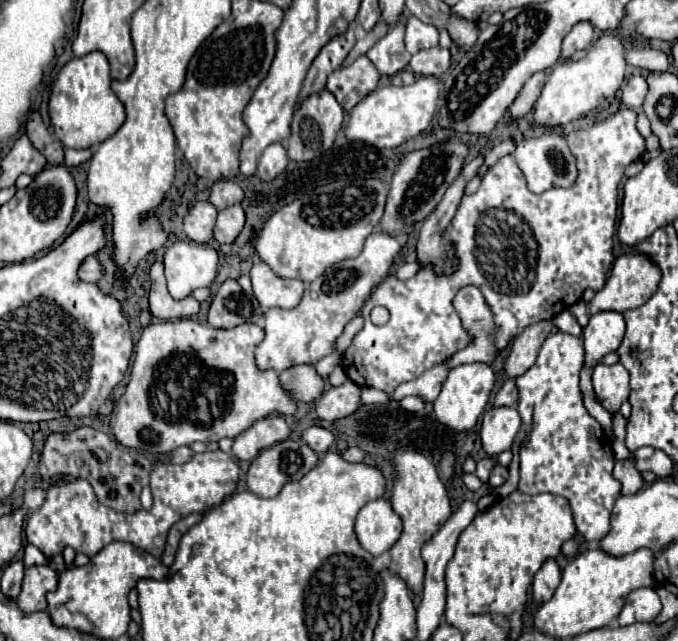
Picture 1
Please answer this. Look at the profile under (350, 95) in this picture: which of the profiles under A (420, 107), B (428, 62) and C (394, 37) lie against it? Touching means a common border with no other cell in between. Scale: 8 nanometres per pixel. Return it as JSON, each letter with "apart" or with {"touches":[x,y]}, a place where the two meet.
{"A":{"touches":[363,98]},"B":"apart","C":{"touches":[373,64]}}

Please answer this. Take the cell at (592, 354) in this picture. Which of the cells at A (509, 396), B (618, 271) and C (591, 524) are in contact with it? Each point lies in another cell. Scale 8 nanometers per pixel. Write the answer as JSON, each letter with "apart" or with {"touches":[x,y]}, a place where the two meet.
{"A":"apart","B":{"touches":[608,310]},"C":{"touches":[579,373]}}

